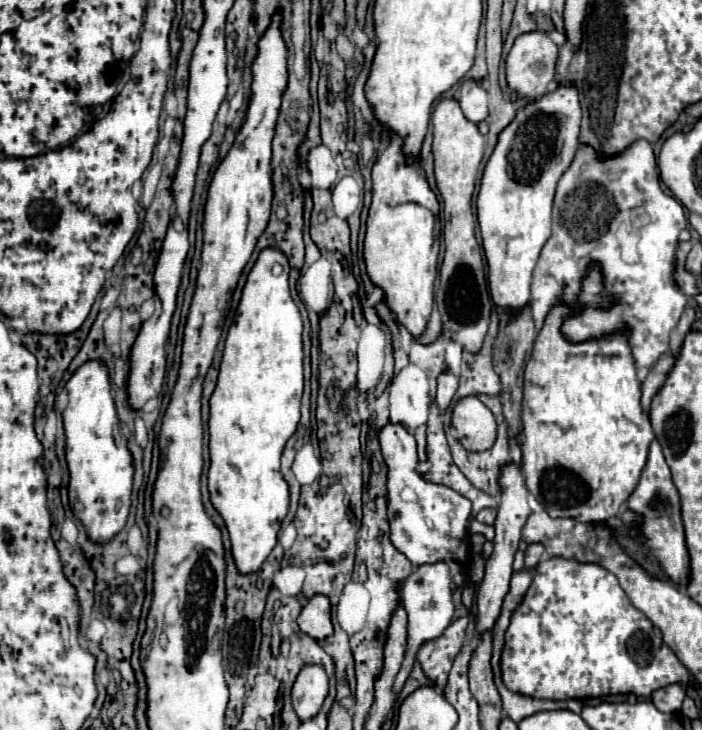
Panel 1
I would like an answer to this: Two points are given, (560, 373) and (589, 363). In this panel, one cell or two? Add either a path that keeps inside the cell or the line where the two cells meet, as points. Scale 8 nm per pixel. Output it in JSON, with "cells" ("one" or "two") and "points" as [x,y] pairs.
{"cells":"one","points":[[562,376]]}

